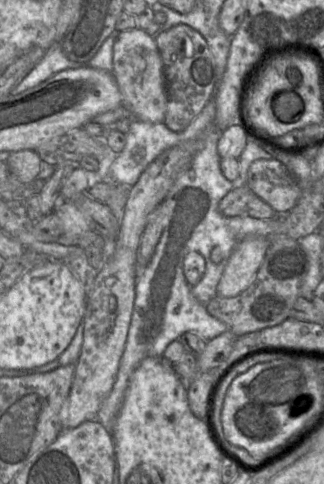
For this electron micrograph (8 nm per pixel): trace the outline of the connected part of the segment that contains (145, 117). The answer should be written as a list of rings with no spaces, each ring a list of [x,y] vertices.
[[[136,28],[119,32],[113,45],[112,73],[121,93],[122,106],[136,120],[163,122],[167,109],[166,78],[154,36]]]

